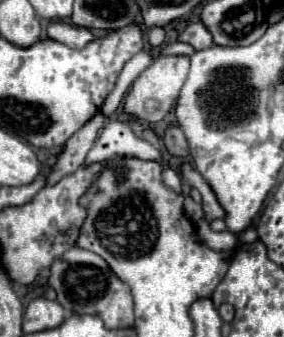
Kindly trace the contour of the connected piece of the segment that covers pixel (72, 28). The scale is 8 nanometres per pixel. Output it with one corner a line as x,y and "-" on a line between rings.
51,21
47,27
47,35
59,43
65,43
69,47
85,47
89,41
95,39
95,35
87,27
77,27
73,23
65,21

